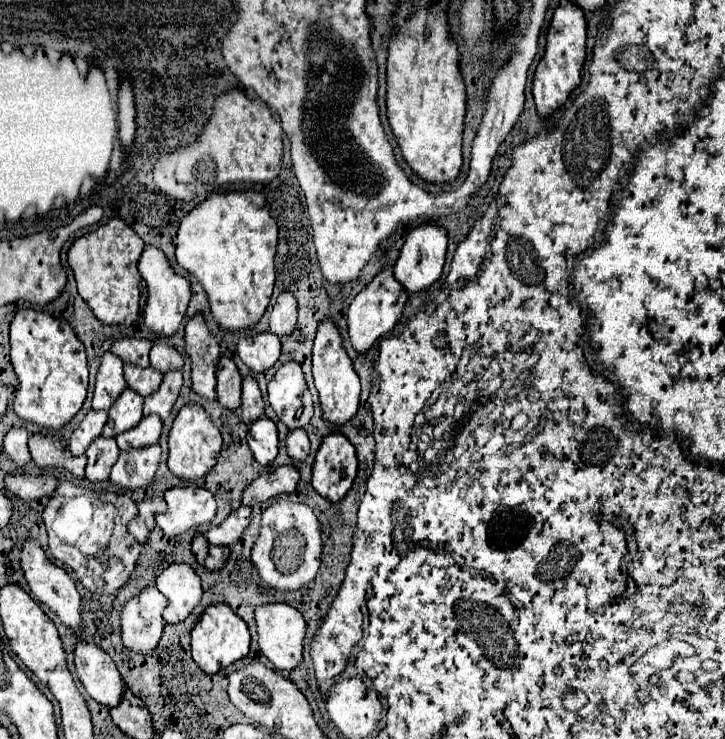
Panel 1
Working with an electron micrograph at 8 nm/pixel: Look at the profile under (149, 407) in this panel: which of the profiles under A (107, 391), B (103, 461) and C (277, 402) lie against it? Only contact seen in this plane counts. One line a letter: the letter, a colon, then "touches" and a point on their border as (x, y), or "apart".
A: apart
B: apart
C: apart

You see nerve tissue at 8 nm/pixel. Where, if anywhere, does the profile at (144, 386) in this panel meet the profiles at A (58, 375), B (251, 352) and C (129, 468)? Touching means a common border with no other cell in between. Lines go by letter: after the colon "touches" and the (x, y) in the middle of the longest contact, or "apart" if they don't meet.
A: apart
B: apart
C: apart

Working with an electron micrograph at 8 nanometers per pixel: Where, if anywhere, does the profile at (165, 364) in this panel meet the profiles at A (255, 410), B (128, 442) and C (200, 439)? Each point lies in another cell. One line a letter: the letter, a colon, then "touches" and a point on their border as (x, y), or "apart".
A: apart
B: apart
C: apart

